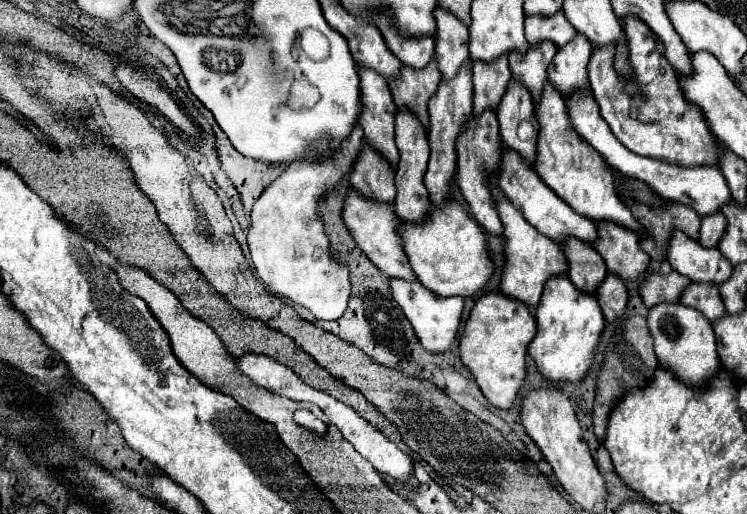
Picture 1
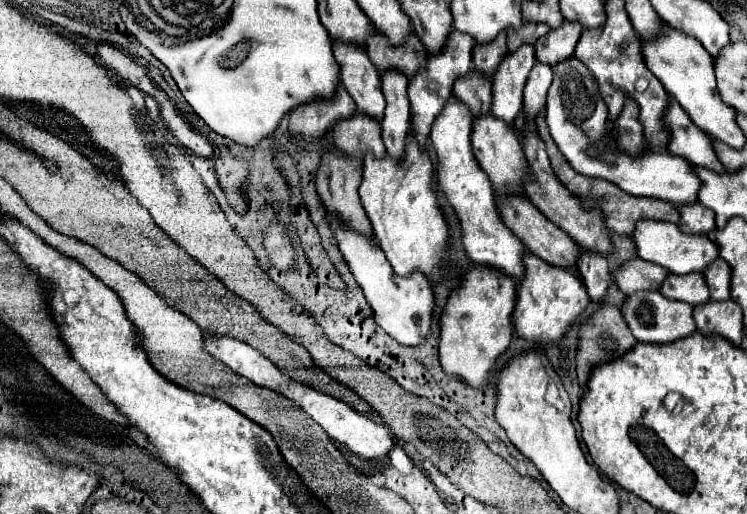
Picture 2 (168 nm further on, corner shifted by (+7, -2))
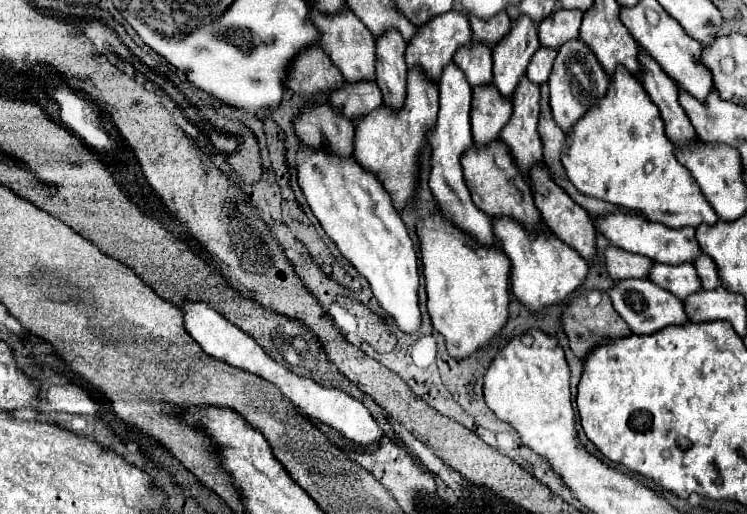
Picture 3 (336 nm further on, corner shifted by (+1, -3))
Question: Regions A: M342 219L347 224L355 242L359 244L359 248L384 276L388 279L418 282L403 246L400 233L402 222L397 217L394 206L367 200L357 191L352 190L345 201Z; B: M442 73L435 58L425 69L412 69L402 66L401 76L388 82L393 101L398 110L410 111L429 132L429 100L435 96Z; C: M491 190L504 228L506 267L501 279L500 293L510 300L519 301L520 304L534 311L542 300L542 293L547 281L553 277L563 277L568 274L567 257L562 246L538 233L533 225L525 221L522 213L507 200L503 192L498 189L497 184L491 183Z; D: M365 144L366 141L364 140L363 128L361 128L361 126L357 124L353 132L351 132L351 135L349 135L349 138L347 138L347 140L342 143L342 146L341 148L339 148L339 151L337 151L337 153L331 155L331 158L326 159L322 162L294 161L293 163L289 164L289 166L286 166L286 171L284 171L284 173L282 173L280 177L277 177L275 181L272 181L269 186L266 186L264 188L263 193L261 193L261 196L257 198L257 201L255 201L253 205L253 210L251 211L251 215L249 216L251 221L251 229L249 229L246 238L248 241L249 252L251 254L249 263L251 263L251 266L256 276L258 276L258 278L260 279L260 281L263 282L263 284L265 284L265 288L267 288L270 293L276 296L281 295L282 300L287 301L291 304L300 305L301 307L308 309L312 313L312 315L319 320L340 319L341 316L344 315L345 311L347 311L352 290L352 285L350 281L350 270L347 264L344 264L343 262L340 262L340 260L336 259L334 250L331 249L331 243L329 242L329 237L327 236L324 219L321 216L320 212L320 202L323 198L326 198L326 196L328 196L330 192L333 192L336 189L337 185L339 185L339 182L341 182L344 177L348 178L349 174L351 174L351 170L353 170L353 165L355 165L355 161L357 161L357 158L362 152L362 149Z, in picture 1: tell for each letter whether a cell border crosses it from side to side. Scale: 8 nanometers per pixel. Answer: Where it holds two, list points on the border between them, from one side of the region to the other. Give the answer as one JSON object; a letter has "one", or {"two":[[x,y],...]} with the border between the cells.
{"A":"one","B":"one","C":"one","D":"one"}

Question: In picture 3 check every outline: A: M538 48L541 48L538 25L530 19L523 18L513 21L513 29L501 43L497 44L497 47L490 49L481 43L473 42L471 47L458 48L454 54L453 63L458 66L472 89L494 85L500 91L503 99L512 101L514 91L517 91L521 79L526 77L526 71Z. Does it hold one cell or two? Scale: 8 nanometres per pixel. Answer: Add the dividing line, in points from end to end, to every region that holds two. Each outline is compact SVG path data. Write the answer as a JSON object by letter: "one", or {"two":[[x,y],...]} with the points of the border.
{"A":{"two":[[492,49],[492,67],[493,84]]}}

